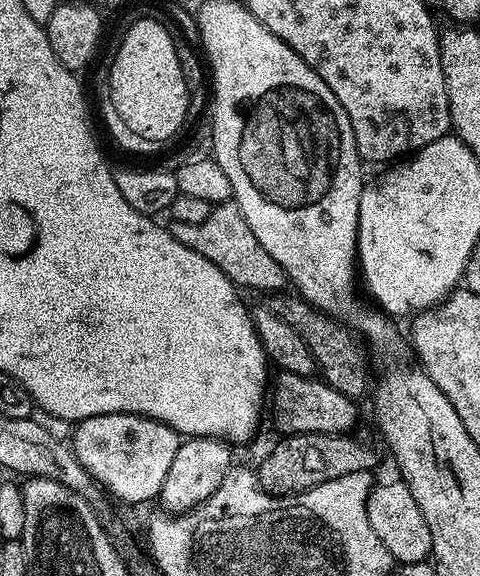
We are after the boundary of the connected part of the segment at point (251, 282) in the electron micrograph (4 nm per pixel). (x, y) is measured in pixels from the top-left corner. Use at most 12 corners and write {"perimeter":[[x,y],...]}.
{"perimeter":[[235,202],[203,222],[173,220],[183,246],[238,289],[277,294],[283,266],[259,246]]}

